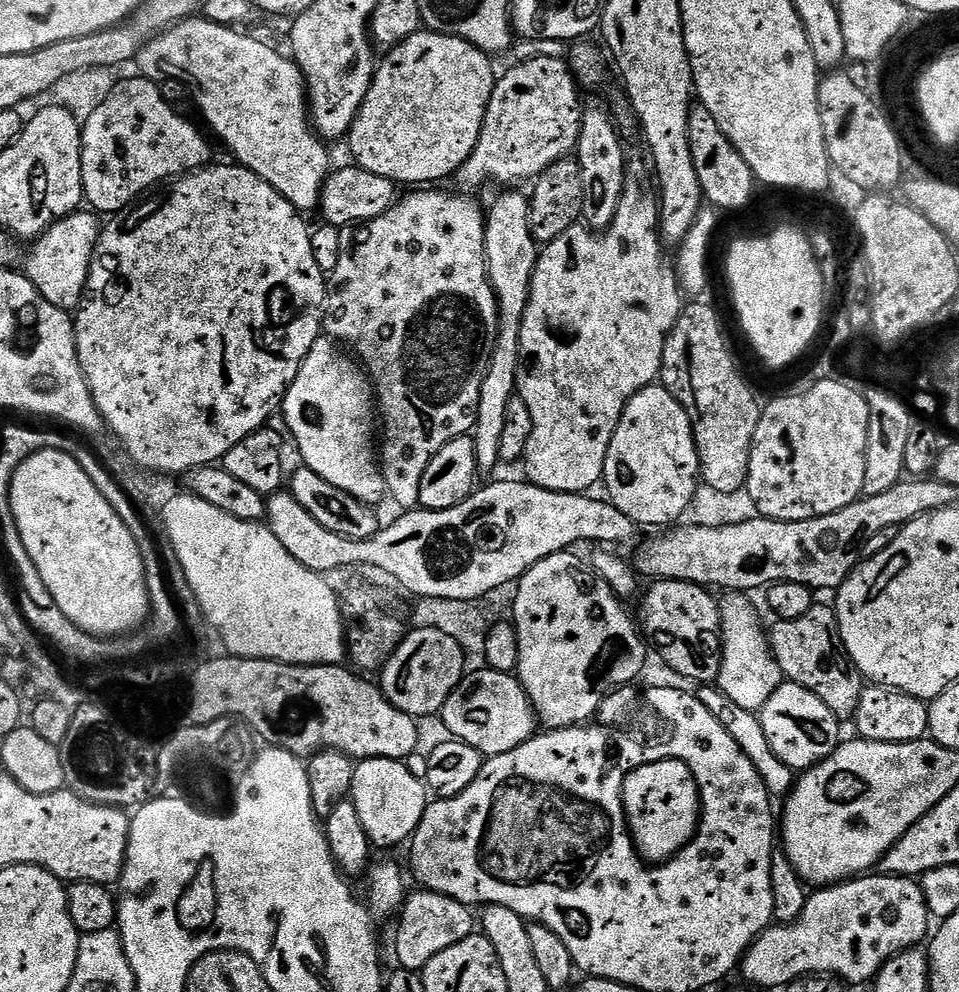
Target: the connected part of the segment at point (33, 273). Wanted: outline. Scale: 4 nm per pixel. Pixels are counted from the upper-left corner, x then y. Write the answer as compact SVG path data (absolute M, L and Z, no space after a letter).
M77 210L64 220L51 224L40 237L31 241L29 248L32 249L24 260L23 275L36 287L38 294L67 313L80 307L80 299L88 284L92 254L102 235L101 225L96 225L95 218L91 211Z

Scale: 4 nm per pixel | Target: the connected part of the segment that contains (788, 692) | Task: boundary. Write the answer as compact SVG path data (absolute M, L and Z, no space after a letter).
M783 682L760 708L758 715L762 722L762 730L766 734L766 742L770 742L770 750L774 750L774 754L778 754L780 761L793 770L807 770L815 768L817 764L823 764L842 743L841 721L830 710L830 706L826 706L826 702L822 702L822 698L818 698L818 694L806 690L806 686Z

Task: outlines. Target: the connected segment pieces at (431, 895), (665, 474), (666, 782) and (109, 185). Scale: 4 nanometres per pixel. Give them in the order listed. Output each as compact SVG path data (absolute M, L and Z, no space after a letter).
M427 890L409 891L399 909L400 925L396 928L396 960L401 969L420 972L442 950L450 950L458 942L473 935L472 916L469 905L460 904L454 898L443 896L441 892Z
M660 382L636 392L624 408L606 454L602 484L608 487L607 499L637 526L672 526L700 483L700 459L688 409Z
M645 762L624 779L624 816L628 819L628 831L632 833L632 842L640 853L640 859L653 865L662 864L681 852L700 826L700 788L696 785L694 774L684 764L668 763L672 764Z
M138 75L132 80L124 80L118 86L114 86L114 90L110 90L110 98L106 98L106 102L102 102L102 106L98 106L98 110L94 110L94 114L90 114L90 118L83 121L80 134L80 149L82 150L82 186L84 187L84 198L87 207L95 210L97 213L108 212L107 214L115 214L117 212L123 212L129 206L135 204L137 200L141 199L149 190L155 189L161 182L168 182L173 178L186 176L189 172L197 171L209 163L207 138L204 137L186 117L179 116L179 114L160 97L160 88L154 81L144 79L145 77L143 75Z

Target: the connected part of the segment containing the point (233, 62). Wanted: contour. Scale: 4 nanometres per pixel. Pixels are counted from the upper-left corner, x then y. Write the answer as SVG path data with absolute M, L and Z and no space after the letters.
M196 18L191 21L192 29L188 32L189 25L187 23L177 24L165 31L163 34L157 34L148 41L142 56L143 59L153 60L160 68L165 68L168 72L176 72L179 68L184 68L180 72L180 76L184 80L188 80L190 87L196 91L196 96L200 99L200 112L204 115L204 120L210 127L216 131L216 136L220 140L224 140L224 144L237 156L235 159L239 161L243 167L250 169L254 174L258 174L266 182L270 182L270 186L274 186L274 190L278 190L278 194L282 194L296 209L301 213L308 214L308 211L319 209L320 207L320 190L324 186L324 181L330 175L330 167L328 168L328 148L329 145L316 135L312 121L310 119L310 109L308 106L308 93L304 82L304 76L300 72L300 67L296 65L295 60L284 56L280 52L275 52L268 44L263 44L260 40L255 40L252 36L243 36L243 31L237 30L235 27L227 24L215 24L203 18Z

